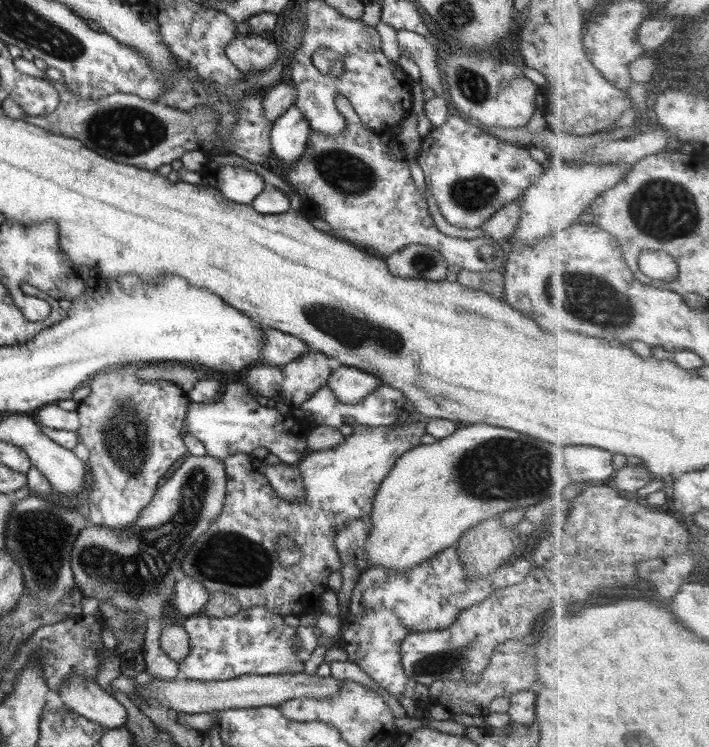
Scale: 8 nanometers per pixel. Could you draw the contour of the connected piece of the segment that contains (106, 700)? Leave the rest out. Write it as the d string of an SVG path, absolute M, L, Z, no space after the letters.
M72 676L58 692L64 705L76 714L106 729L126 728L128 713L124 706L98 683Z

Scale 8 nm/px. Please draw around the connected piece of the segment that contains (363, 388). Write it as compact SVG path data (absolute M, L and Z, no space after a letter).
M341 365L330 373L326 385L340 401L355 405L382 384L380 378L366 370Z

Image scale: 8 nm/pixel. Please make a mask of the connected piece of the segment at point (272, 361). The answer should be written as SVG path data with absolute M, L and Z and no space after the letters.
M264 327L264 335L266 335L266 344L260 350L259 364L282 366L311 350L300 339L280 330Z

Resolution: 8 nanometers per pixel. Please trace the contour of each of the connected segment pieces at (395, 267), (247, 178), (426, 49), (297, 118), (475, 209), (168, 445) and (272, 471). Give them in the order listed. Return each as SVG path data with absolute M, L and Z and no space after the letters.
M413 244L384 258L390 274L400 278L420 278L440 282L446 280L449 264L430 245Z
M219 165L215 173L216 189L228 200L250 205L266 189L264 178L254 170L244 166Z
M406 29L397 30L397 41L401 54L406 54L418 64L422 84L433 89L435 94L443 94L442 76L438 67L441 51L426 37Z
M292 104L272 124L271 155L290 169L302 157L303 151L306 151L310 132L311 128L304 114L296 104Z
M461 114L449 115L442 126L434 127L428 136L422 138L420 149L415 162L424 172L427 188L430 191L430 194L434 196L434 200L438 203L438 208L440 209L442 216L448 221L448 223L450 223L450 225L458 228L474 229L482 227L496 212L498 212L498 210L501 210L505 204L518 199L531 185L536 184L545 174L547 168L546 164L539 163L538 160L532 158L526 147L514 145L514 143L506 142L500 138L496 138L496 136L492 136L488 130L484 130L484 128L476 127L468 123Z
M109 369L110 372L100 372L94 375L90 384L91 392L80 401L75 410L80 417L80 427L77 431L90 451L85 462L92 473L92 484L88 491L86 518L89 526L106 526L112 530L124 530L138 520L140 510L150 504L162 476L174 466L176 460L186 454L187 448L182 439L184 419L191 400L177 384L164 380L140 380L134 370Z
M253 455L248 459L258 465L259 471L268 479L278 497L290 502L302 500L306 488L297 465L270 465L266 464L264 459L258 459Z

